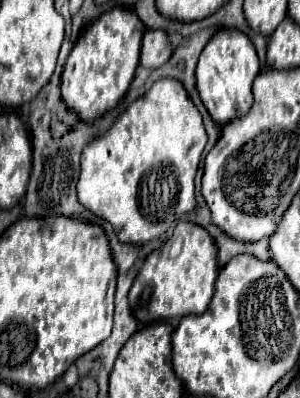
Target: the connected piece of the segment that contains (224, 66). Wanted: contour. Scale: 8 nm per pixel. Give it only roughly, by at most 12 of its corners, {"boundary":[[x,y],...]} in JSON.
{"boundary":[[221,29],[197,63],[197,91],[217,125],[251,109],[259,57]]}

